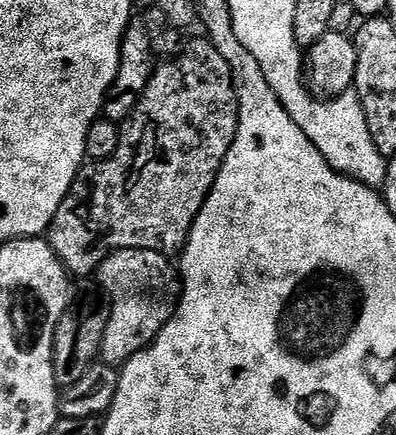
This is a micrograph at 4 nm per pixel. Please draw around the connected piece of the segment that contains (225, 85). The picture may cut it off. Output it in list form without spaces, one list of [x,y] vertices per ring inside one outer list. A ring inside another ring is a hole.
[[[207,39],[192,41],[188,46],[181,48],[176,56],[171,59],[164,59],[152,70],[150,83],[146,83],[146,91],[142,91],[142,99],[138,99],[138,107],[120,125],[120,142],[118,151],[105,161],[93,161],[85,164],[80,170],[80,174],[74,179],[66,199],[62,199],[62,207],[58,207],[58,215],[54,215],[52,226],[48,228],[46,239],[54,247],[54,251],[59,255],[60,261],[64,264],[69,274],[80,277],[88,277],[97,272],[101,263],[108,258],[109,253],[114,253],[118,249],[149,249],[158,251],[165,255],[176,255],[188,244],[188,236],[210,195],[210,191],[216,182],[218,171],[230,151],[230,147],[236,138],[238,131],[238,95],[234,87],[234,79],[226,59],[218,55],[218,51],[213,47],[212,42]]]

